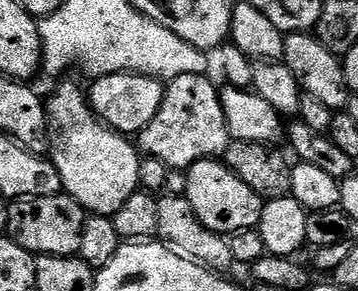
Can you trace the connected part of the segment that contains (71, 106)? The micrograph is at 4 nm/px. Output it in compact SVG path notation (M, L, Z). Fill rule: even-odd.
M74 82L57 83L54 95L46 102L46 119L50 136L48 157L53 162L65 193L77 200L91 215L112 216L132 196L138 185L139 151L125 134L111 130L90 107L88 94Z

